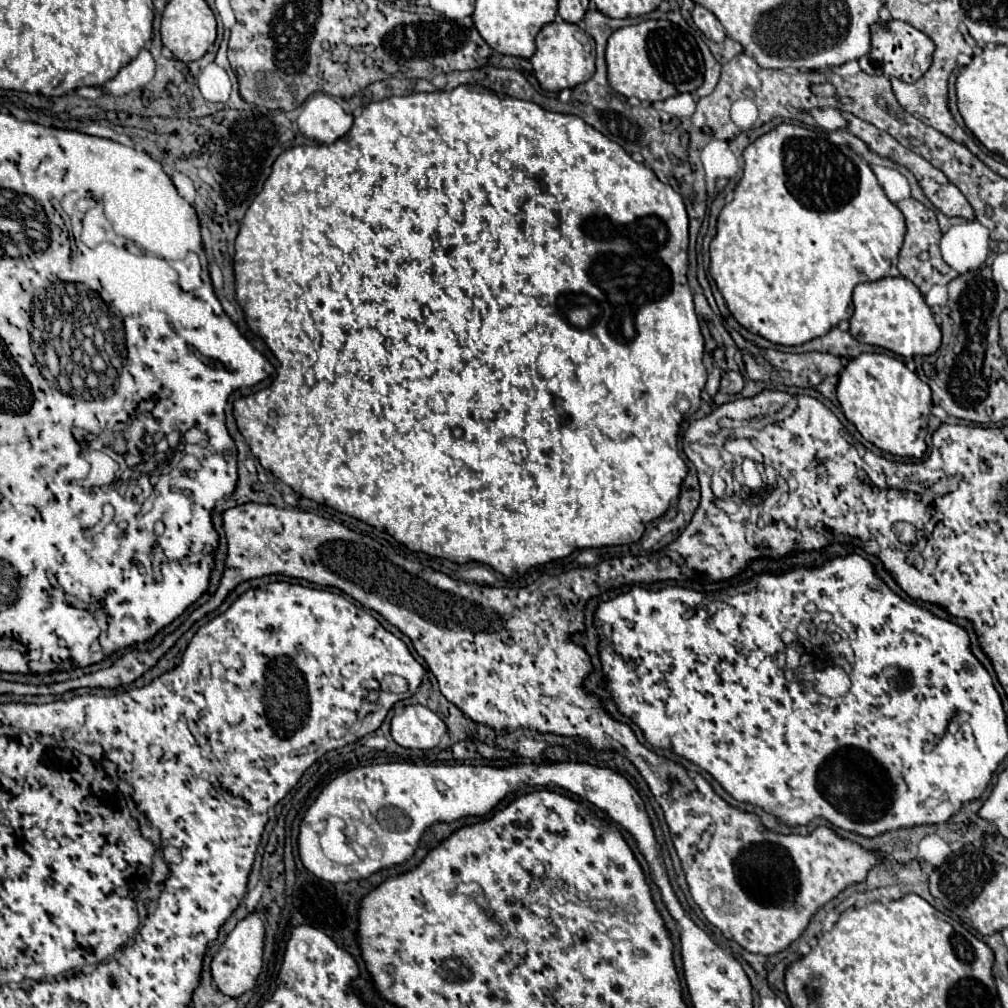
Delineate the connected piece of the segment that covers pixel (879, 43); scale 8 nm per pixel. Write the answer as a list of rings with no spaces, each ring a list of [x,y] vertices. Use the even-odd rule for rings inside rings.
[[[879,21],[871,25],[871,49],[867,55],[859,59],[859,67],[869,75],[885,75],[885,77],[897,77],[905,83],[915,83],[923,77],[923,73],[931,65],[933,55],[933,43],[931,39],[921,33],[919,29],[911,27],[905,21]]]

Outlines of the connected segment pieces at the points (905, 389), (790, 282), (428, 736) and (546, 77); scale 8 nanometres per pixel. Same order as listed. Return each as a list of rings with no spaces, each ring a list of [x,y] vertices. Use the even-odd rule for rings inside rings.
[[[863,353],[851,359],[839,375],[837,399],[845,417],[875,447],[899,457],[921,457],[925,451],[931,389],[903,361],[883,353]]]
[[[781,123],[773,127],[769,133],[757,137],[747,149],[743,151],[745,167],[743,167],[743,177],[735,187],[735,197],[731,203],[723,207],[719,213],[717,221],[717,235],[711,241],[711,277],[717,283],[717,289],[725,297],[725,303],[731,311],[731,315],[751,333],[757,333],[771,343],[793,347],[793,345],[803,345],[805,341],[811,341],[815,337],[823,337],[831,327],[835,327],[839,321],[849,319],[853,315],[853,289],[857,283],[865,281],[877,281],[881,277],[889,275],[891,259],[897,257],[903,237],[905,237],[905,219],[903,213],[897,209],[895,203],[891,203],[883,191],[883,187],[877,183],[875,173],[871,167],[847,145],[835,147],[827,133],[817,127],[799,127],[791,123]]]
[[[407,705],[391,719],[391,737],[409,749],[433,749],[447,733],[447,725],[423,705]]]
[[[557,19],[539,31],[535,43],[537,43],[537,51],[531,57],[531,65],[543,89],[561,91],[567,87],[575,87],[591,79],[591,75],[595,73],[595,41],[587,31],[583,31],[575,23]]]

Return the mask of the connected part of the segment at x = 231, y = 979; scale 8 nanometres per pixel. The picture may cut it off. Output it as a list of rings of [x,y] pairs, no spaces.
[[[263,911],[251,913],[249,917],[241,919],[237,923],[237,927],[227,935],[225,943],[221,945],[221,951],[217,951],[213,961],[211,961],[213,983],[227,997],[239,997],[245,991],[249,991],[255,985],[255,979],[257,979],[257,975],[261,971],[261,963],[263,963],[263,935],[265,935],[265,927],[263,927],[261,915],[263,915]]]

